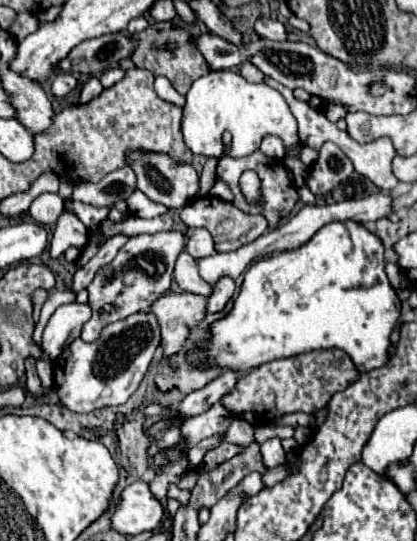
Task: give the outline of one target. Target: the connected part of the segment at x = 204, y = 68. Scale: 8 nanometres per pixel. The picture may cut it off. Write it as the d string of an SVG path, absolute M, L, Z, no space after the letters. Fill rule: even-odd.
M162 21L162 23L154 23L150 25L146 31L142 33L134 33L130 35L134 49L132 49L132 63L140 69L148 69L154 75L164 75L170 79L170 83L174 85L174 89L180 95L186 95L192 81L210 73L210 65L206 63L206 59L202 57L202 53L198 51L196 43L194 43L194 35L190 33L190 29L186 25L176 25L172 21Z

